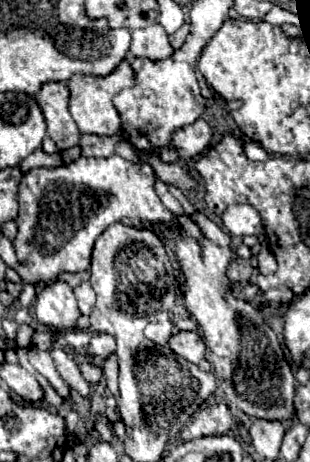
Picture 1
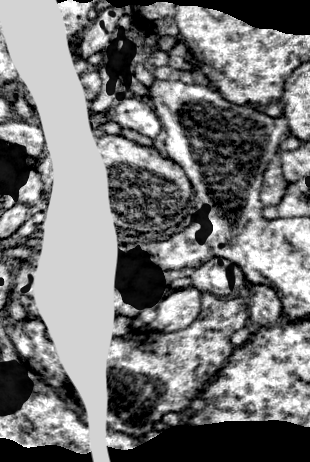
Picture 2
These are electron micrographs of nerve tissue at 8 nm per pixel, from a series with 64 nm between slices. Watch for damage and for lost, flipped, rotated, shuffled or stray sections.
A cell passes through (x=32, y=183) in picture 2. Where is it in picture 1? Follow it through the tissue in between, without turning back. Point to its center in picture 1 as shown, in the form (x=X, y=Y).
(x=159, y=332)

